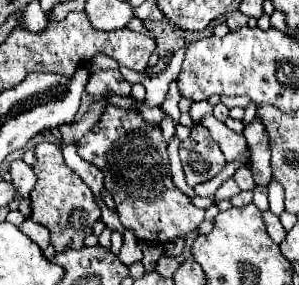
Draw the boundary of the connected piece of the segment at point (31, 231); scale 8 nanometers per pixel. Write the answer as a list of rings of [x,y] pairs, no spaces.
[[[26,219],[22,225],[20,225],[20,231],[30,237],[40,249],[46,249],[50,245],[50,231],[46,231],[46,227],[42,227],[40,223],[34,223],[32,219]]]

